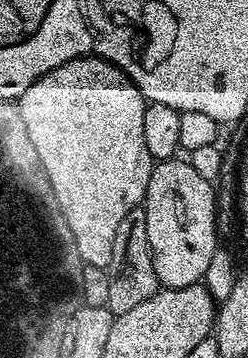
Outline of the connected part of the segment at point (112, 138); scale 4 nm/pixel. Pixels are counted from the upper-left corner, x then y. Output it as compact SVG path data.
M75 57L68 61L62 67L51 69L46 75L42 75L18 99L18 108L22 117L22 123L26 125L26 135L30 135L30 143L34 151L38 151L38 159L44 168L46 179L52 188L54 199L60 208L60 214L64 217L64 222L68 224L74 243L76 244L76 253L85 266L93 269L107 270L112 263L112 252L114 251L114 235L118 232L118 227L122 224L122 219L130 215L130 211L137 208L143 202L146 195L146 187L150 183L152 166L154 159L150 151L146 151L146 138L142 136L142 115L146 102L144 96L138 91L138 87L133 81L128 80L119 69L113 67L108 61L100 57Z

